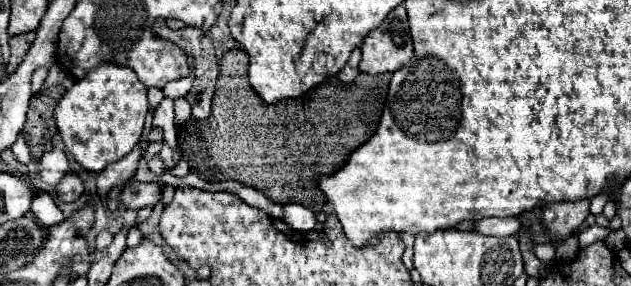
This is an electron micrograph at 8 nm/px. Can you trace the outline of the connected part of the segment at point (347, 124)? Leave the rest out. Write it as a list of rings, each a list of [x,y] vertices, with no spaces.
[[[235,47],[229,49],[219,61],[219,77],[215,85],[215,95],[211,101],[211,115],[209,119],[189,119],[187,123],[177,127],[177,147],[183,159],[189,163],[191,173],[199,175],[205,181],[239,181],[247,187],[261,191],[275,203],[299,203],[311,211],[321,211],[325,205],[325,195],[317,189],[319,175],[329,175],[339,169],[349,153],[365,143],[377,127],[381,117],[381,107],[385,103],[387,81],[385,73],[381,75],[367,75],[359,73],[357,79],[349,85],[341,83],[335,75],[327,81],[313,87],[301,99],[287,99],[273,105],[267,105],[249,85],[247,81],[247,65],[249,55]]]

